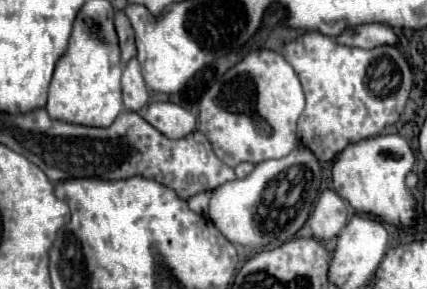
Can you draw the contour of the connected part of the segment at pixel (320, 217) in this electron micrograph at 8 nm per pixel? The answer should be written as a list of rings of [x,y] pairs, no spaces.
[[[325,190],[315,208],[313,208],[313,214],[309,218],[309,224],[311,224],[311,232],[319,238],[319,240],[333,240],[341,230],[343,226],[347,224],[347,204],[345,200],[333,192],[333,190]]]

